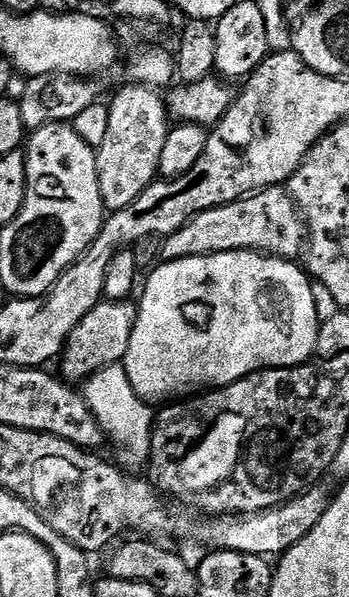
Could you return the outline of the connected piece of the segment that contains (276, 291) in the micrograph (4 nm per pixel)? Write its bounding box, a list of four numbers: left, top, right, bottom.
[122,249,321,399]

